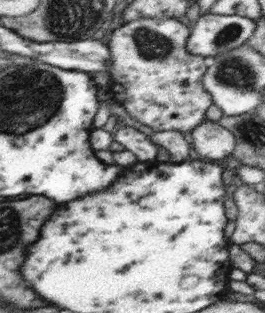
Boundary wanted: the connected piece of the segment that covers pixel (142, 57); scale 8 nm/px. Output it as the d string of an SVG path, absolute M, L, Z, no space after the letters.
M139 18L125 22L116 28L110 37L110 97L122 105L135 121L151 127L155 132L175 129L184 135L188 134L206 119L207 108L212 104L211 94L202 84L208 59L193 55L186 48L190 28L191 26L185 26L175 18Z

